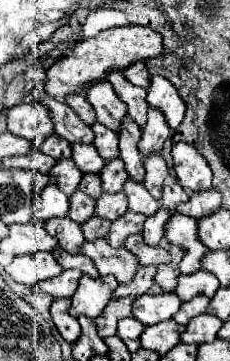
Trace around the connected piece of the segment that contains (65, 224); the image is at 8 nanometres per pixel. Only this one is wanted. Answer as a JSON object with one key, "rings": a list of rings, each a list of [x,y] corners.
{"rings":[[[55,218],[55,220],[47,220],[45,222],[45,230],[55,236],[59,240],[59,246],[63,250],[67,250],[69,254],[77,254],[81,244],[85,242],[83,234],[81,234],[81,226],[77,222],[73,222],[71,218]]]}

